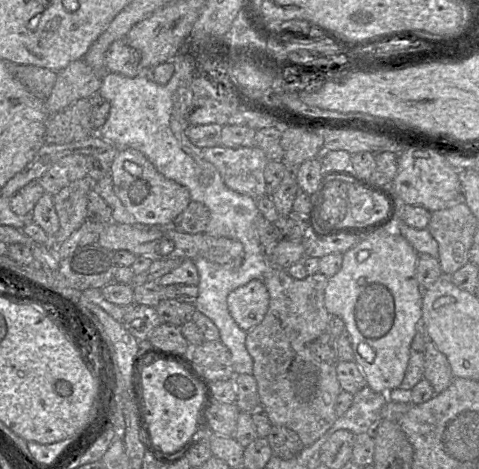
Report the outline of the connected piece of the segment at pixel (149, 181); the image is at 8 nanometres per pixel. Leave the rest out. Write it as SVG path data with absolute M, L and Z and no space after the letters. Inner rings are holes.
M119 148L111 165L113 190L133 215L137 225L164 225L173 221L191 202L189 190L162 175L149 159L133 148Z

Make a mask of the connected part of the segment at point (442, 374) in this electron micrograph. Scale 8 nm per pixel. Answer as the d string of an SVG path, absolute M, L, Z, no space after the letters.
M428 341L425 346L423 378L431 383L435 394L444 391L454 378L446 356L432 341Z

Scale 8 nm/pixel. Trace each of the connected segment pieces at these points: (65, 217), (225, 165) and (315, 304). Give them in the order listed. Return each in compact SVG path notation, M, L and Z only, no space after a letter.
M89 178L72 182L53 195L53 203L59 218L59 230L52 239L59 245L78 230L88 219L88 195L93 188Z
M257 146L202 148L202 157L218 170L224 184L241 194L258 199L266 194L265 168L269 159Z
M271 267L263 276L269 292L269 307L262 322L246 331L246 348L253 360L259 403L272 425L295 431L304 446L323 436L338 418L335 402L342 391L335 363L321 360L312 351L312 342L327 330L330 313L325 307L328 278L317 272L304 279L291 277L287 269Z

